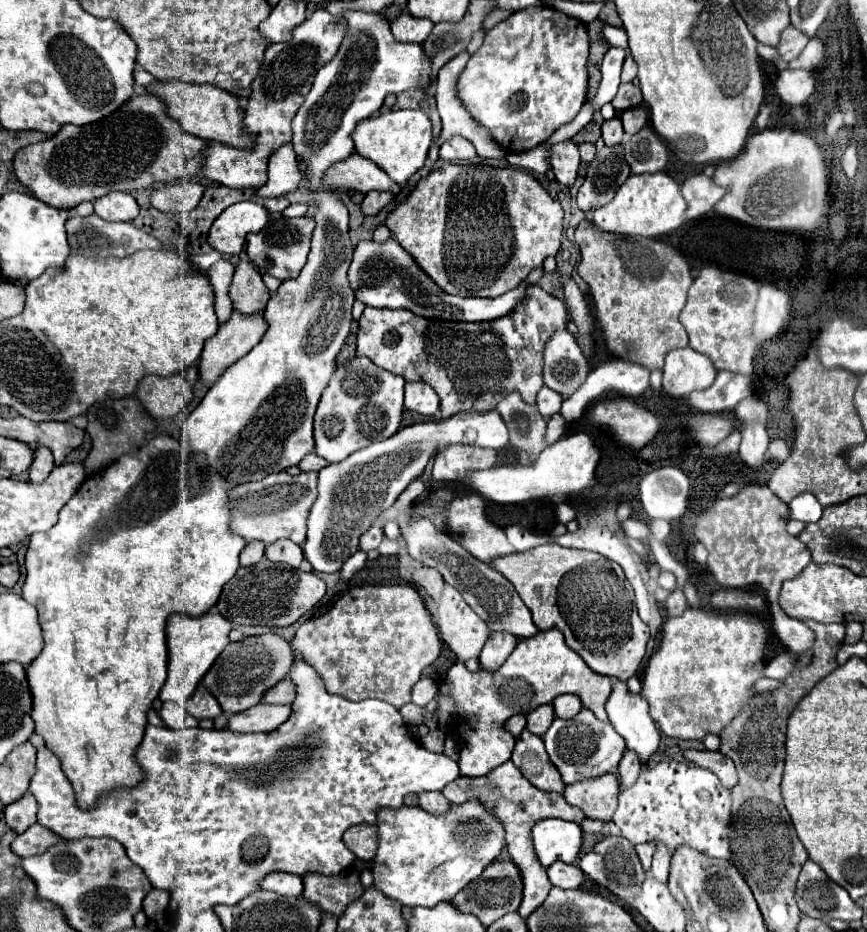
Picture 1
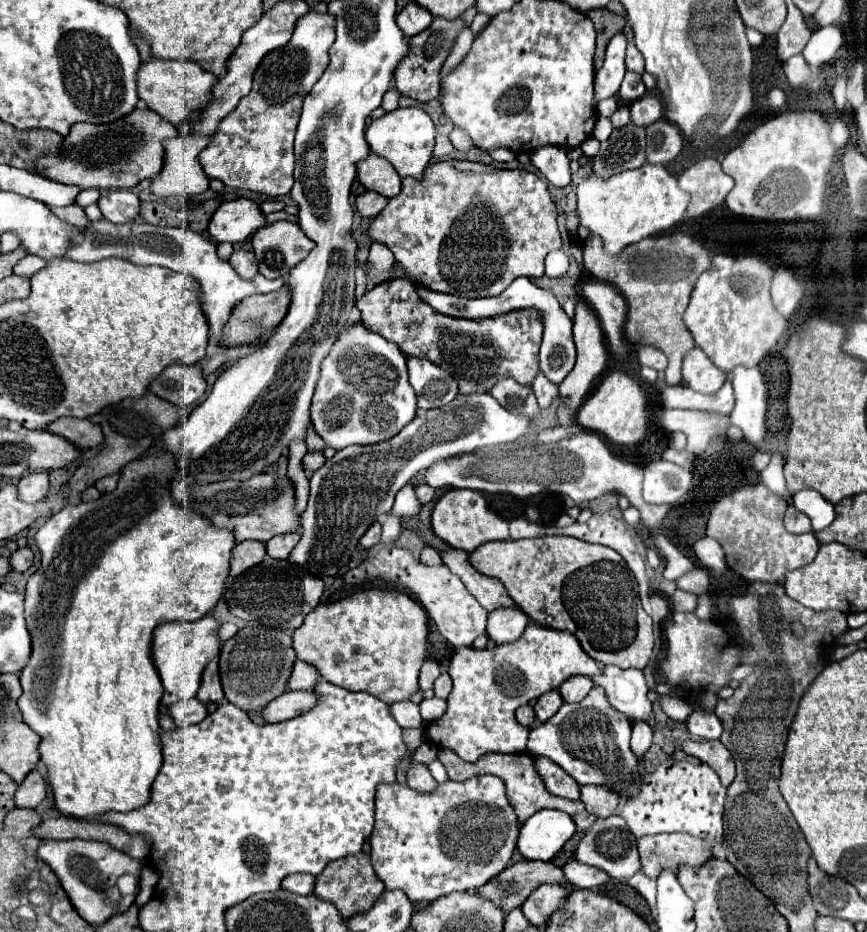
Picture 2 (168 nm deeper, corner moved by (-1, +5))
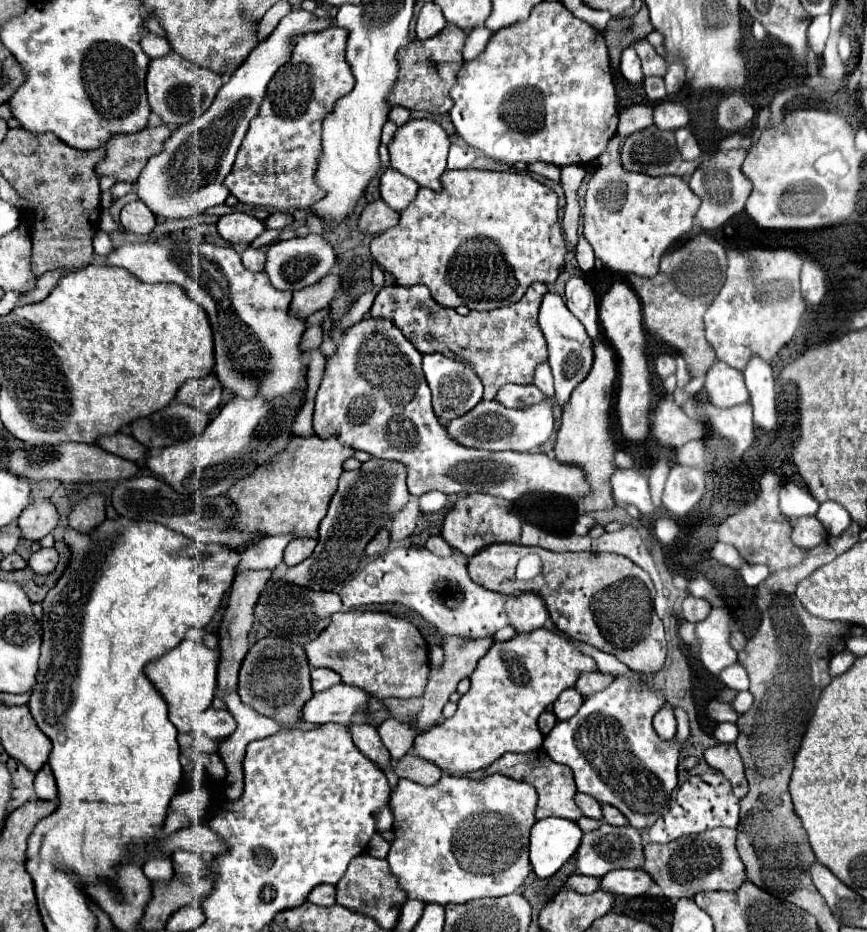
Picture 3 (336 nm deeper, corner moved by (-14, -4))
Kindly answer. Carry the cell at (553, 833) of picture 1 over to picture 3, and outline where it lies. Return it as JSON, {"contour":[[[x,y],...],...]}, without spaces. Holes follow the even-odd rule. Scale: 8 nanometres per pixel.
{"contour":[[[546,817],[536,821],[530,835],[530,863],[540,879],[552,877],[578,849],[582,829],[568,819]]]}

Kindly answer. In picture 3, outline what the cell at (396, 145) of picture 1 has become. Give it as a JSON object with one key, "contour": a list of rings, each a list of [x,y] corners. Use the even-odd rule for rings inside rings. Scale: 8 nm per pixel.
{"contour":[[[410,119],[406,125],[398,127],[392,141],[388,143],[390,165],[414,179],[420,187],[428,187],[432,191],[440,189],[440,175],[446,171],[446,157],[450,149],[450,139],[440,123],[432,119]]]}

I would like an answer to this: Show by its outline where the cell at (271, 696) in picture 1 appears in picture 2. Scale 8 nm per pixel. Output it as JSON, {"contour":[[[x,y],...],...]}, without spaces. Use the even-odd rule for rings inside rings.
{"contour":[[[297,660],[295,668],[293,668],[293,674],[291,674],[291,680],[287,684],[287,690],[313,690],[317,680],[319,680],[317,668]]]}

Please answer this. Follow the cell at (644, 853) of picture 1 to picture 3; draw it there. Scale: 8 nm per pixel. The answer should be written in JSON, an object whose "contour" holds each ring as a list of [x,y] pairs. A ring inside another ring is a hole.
{"contour":[[[718,827],[714,831],[704,831],[700,835],[682,837],[666,845],[648,843],[644,845],[644,871],[660,885],[666,897],[694,897],[698,891],[734,891],[746,881],[744,865],[736,851],[736,829]]]}

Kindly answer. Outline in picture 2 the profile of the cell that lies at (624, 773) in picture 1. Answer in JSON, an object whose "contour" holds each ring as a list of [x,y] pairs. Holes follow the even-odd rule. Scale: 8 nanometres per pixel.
{"contour":[[[635,722],[633,724],[633,738],[631,738],[631,750],[637,756],[643,756],[649,746],[651,746],[651,738],[653,738],[653,730],[647,722]]]}

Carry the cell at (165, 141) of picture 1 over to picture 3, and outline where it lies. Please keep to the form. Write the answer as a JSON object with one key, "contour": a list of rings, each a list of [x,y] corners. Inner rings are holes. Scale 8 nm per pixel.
{"contour":[[[166,125],[110,137],[104,145],[106,155],[96,165],[96,175],[110,175],[116,179],[116,183],[136,183],[148,159],[162,151],[162,145],[168,137],[170,129]]]}

